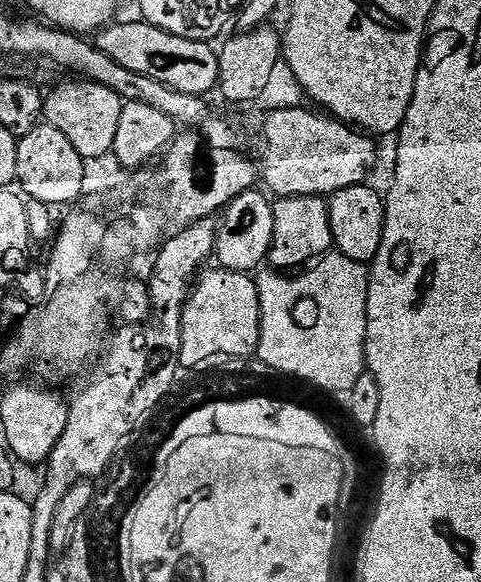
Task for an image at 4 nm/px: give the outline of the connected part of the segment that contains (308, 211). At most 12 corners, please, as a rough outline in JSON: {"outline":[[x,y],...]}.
{"outline":[[328,200],[273,203],[269,263],[303,269],[333,247]]}

